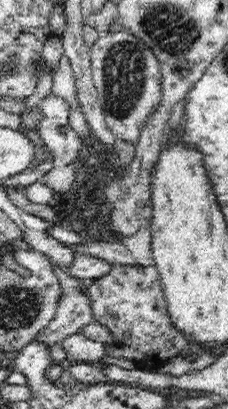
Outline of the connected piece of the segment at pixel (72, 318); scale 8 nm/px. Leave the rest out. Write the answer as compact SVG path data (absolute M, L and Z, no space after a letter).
M79 292L62 296L56 316L34 336L33 343L44 348L60 344L65 338L80 333L95 320L90 300Z

